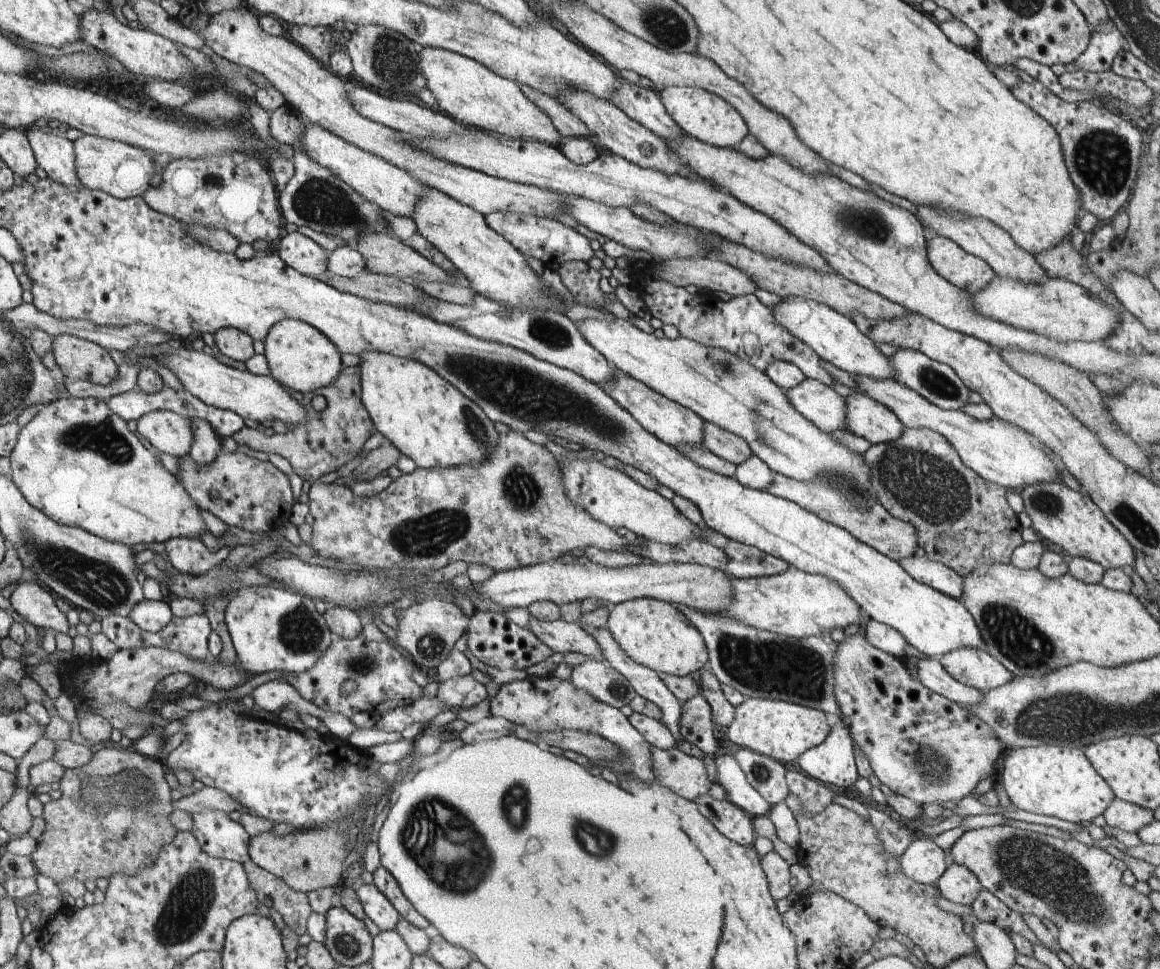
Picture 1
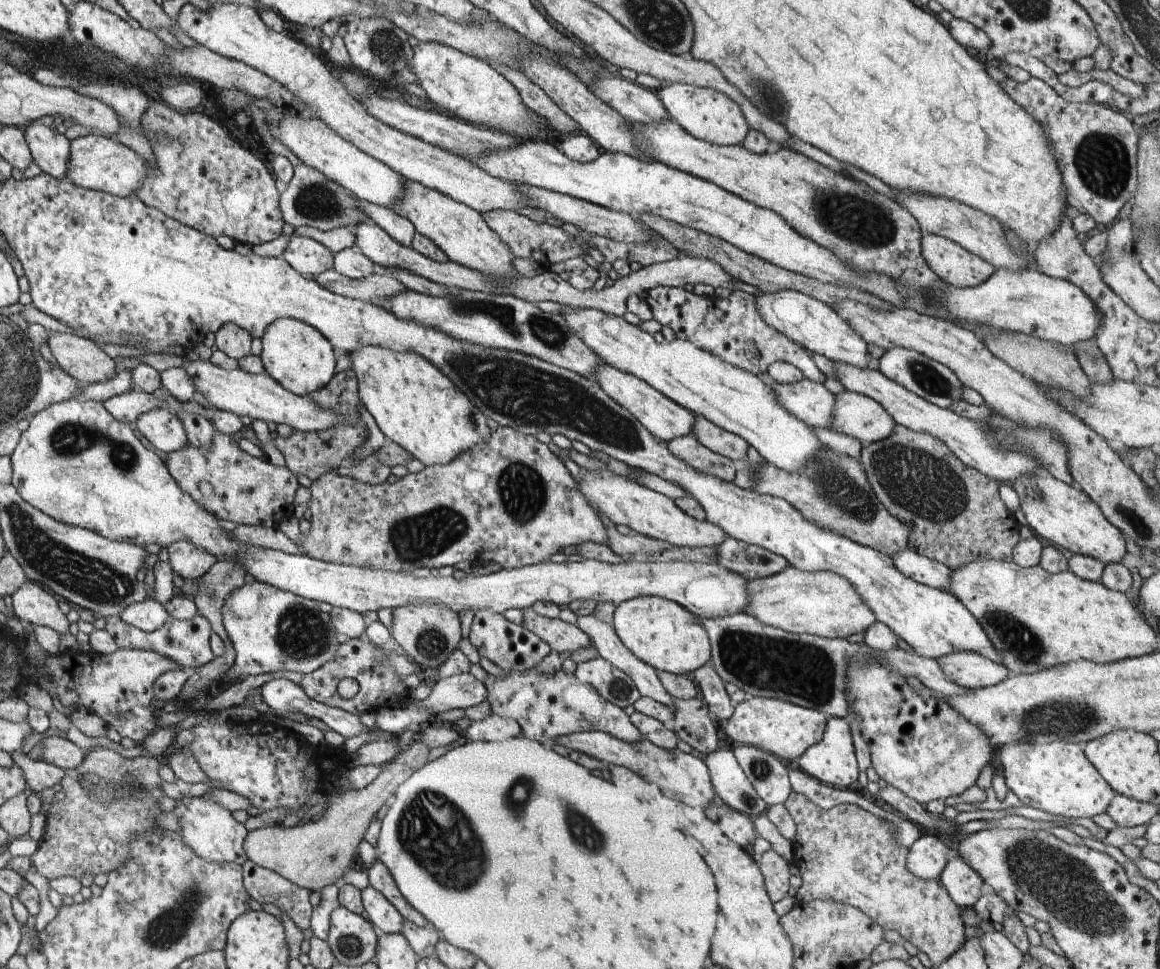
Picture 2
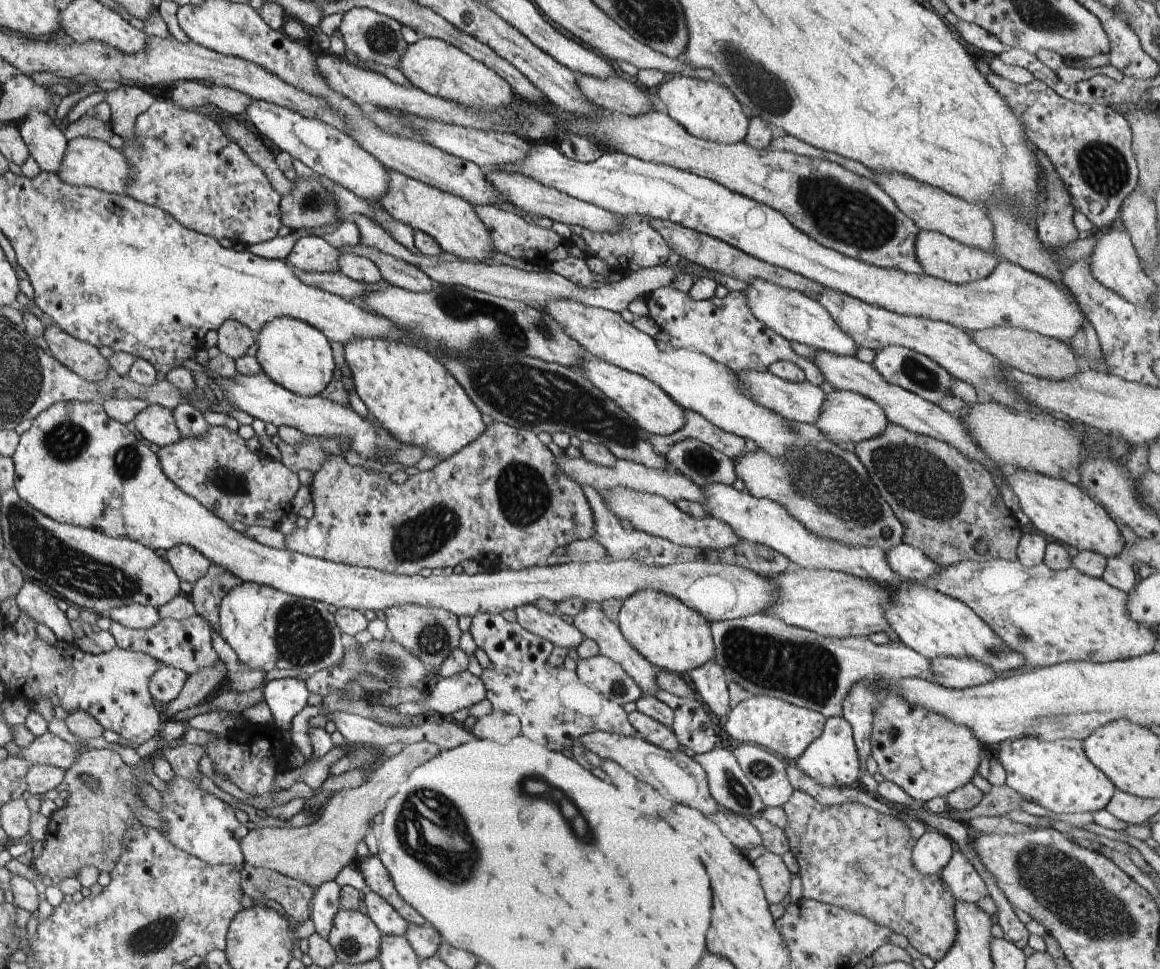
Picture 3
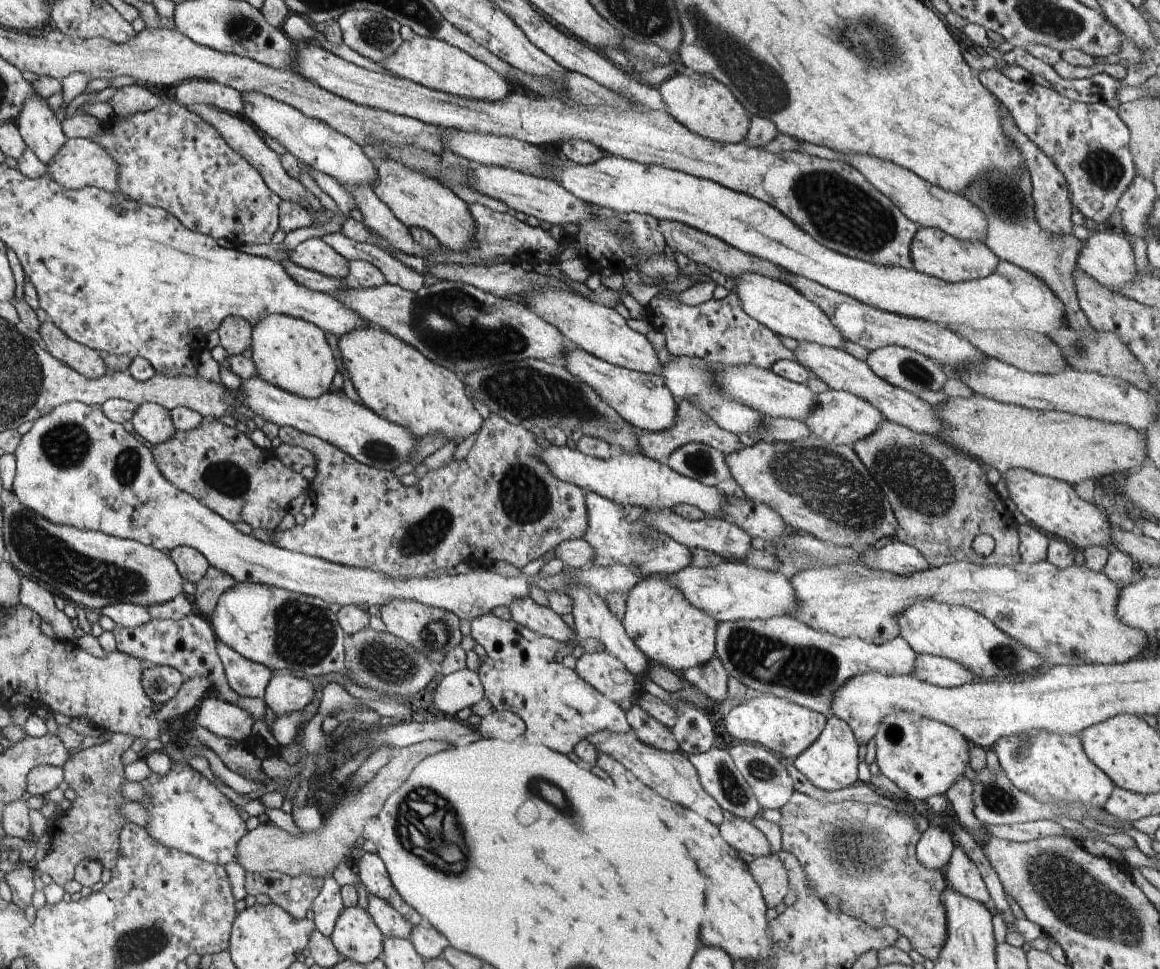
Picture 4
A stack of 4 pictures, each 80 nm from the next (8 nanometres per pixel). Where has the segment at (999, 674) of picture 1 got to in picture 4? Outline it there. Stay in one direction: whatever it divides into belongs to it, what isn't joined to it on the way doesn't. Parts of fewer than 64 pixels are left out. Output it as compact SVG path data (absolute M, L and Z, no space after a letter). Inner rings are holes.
M917 653L910 675L939 687L957 687L976 680L976 676L965 666L946 657L924 653Z

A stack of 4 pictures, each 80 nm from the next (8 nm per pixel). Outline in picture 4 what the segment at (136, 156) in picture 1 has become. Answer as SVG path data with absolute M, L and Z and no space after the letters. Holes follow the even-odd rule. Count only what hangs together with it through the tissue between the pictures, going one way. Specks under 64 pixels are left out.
M73 138L67 140L57 152L54 161L49 162L47 173L52 175L58 184L68 190L98 187L110 192L116 192L119 185L120 168L118 168L112 154L106 151L101 144L92 139Z

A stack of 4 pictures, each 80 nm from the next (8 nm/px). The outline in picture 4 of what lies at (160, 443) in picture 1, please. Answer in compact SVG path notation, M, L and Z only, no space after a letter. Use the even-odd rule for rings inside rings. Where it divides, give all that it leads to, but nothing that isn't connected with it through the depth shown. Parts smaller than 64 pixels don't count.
M142 403L131 420L134 430L153 445L169 441L176 434L171 411L158 403Z

